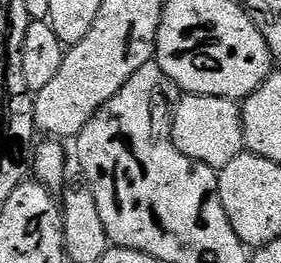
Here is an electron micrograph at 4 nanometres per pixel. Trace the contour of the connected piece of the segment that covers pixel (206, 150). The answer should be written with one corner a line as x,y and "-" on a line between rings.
187,94
179,97
181,100
175,104
170,112
170,123
172,125
172,144
191,160
197,160
199,164
205,164
217,170
225,168
234,158
245,151
244,147
244,114
241,105
230,98
214,98
202,94

